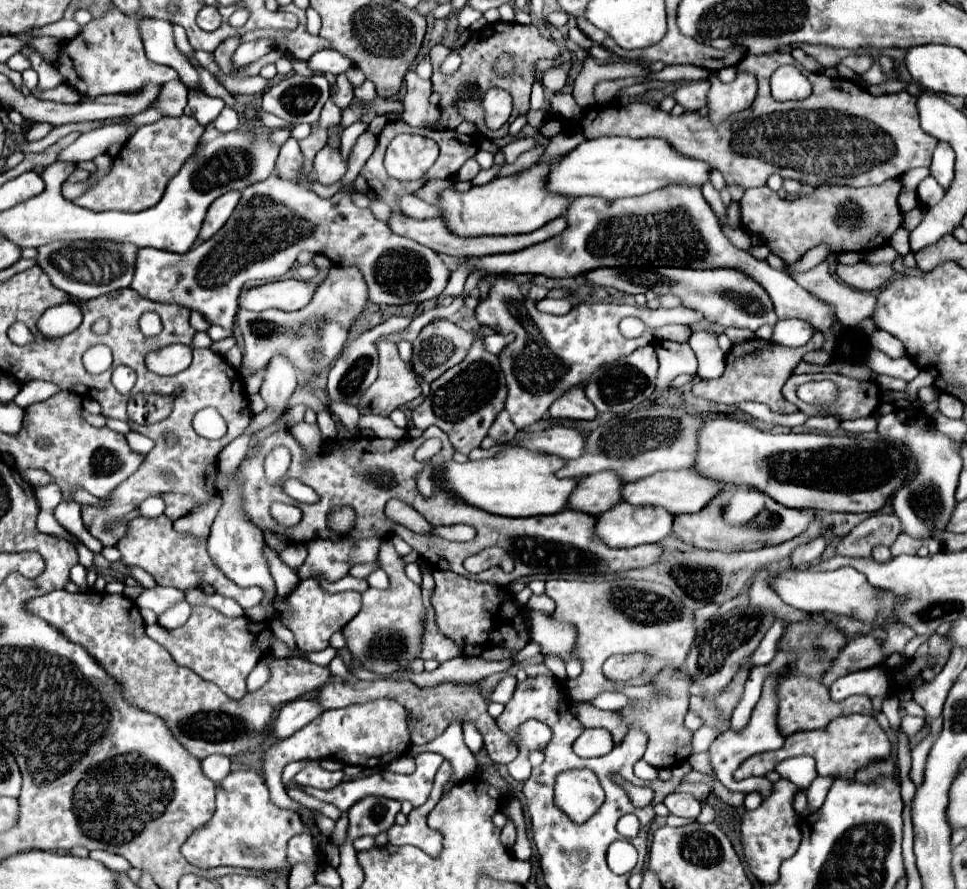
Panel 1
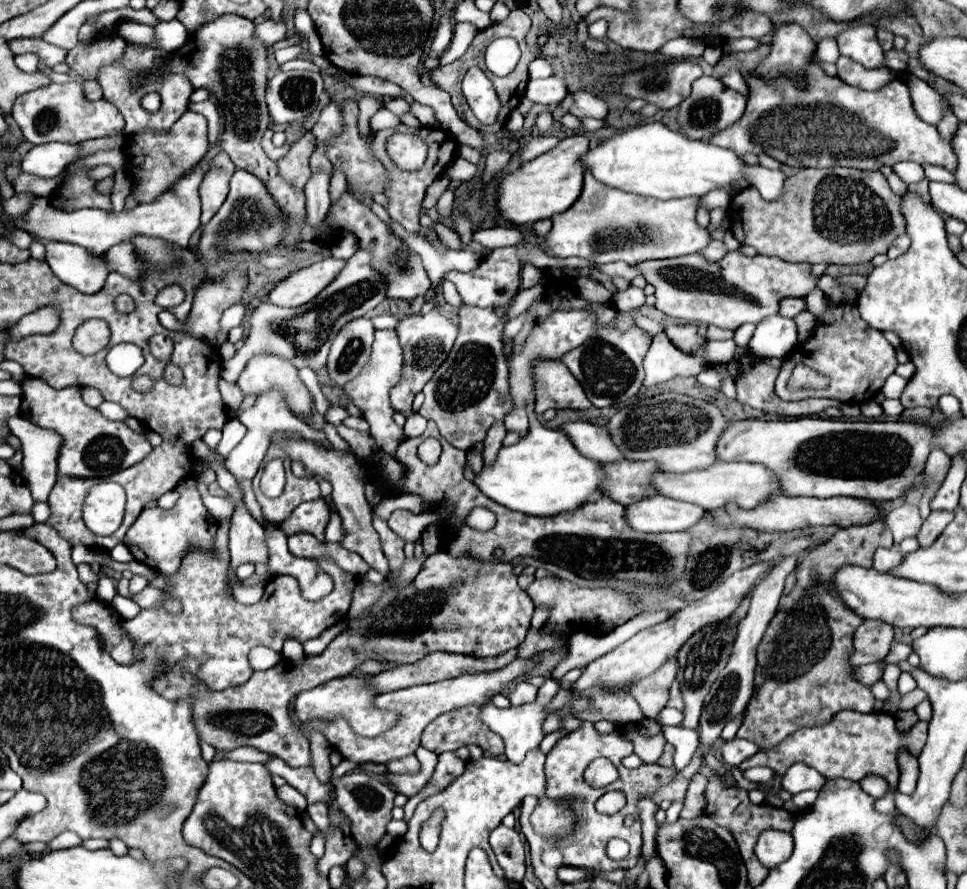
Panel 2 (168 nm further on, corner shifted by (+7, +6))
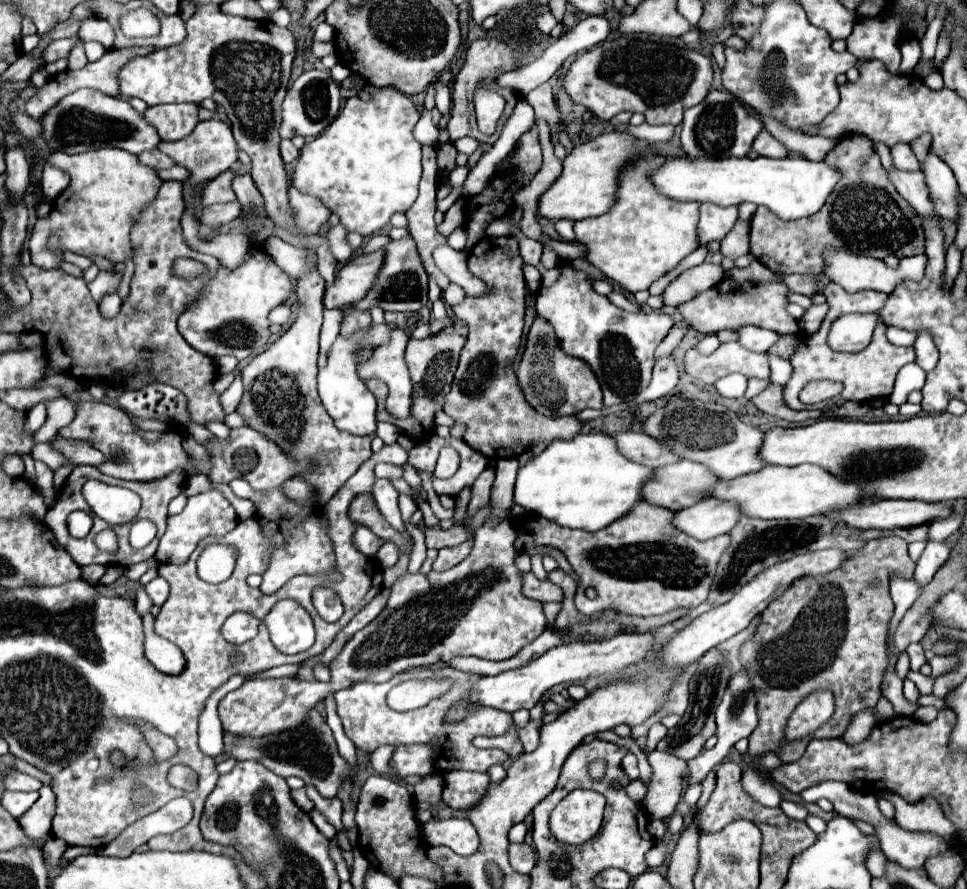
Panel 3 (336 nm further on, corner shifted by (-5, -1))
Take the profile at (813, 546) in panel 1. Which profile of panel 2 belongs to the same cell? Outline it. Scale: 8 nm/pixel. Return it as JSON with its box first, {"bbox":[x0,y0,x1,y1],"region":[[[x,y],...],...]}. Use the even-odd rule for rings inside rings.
{"bbox":[700,557,798,745],"region":[[[784,557],[780,561],[780,565],[776,565],[776,569],[772,569],[772,573],[768,573],[768,577],[764,577],[764,581],[760,581],[760,585],[756,585],[756,589],[752,591],[752,605],[746,613],[746,617],[738,623],[738,635],[728,659],[728,665],[722,669],[722,673],[718,675],[718,679],[712,683],[710,693],[706,695],[704,707],[702,707],[702,717],[700,717],[700,743],[704,745],[712,745],[720,739],[720,733],[724,729],[724,725],[742,715],[752,693],[754,693],[754,669],[756,669],[756,645],[760,643],[760,637],[764,635],[764,629],[768,627],[768,621],[772,621],[778,601],[782,597],[784,591],[784,581],[786,577],[794,571],[798,559],[796,557]]]}

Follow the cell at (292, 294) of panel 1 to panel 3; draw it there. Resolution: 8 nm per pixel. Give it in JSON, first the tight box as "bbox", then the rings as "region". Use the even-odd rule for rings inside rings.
{"bbox":[324,250,384,308],"region":[[[376,250],[370,256],[354,256],[350,262],[342,264],[336,280],[324,290],[324,308],[340,308],[360,300],[372,288],[376,272],[382,266],[382,258],[384,250]]]}

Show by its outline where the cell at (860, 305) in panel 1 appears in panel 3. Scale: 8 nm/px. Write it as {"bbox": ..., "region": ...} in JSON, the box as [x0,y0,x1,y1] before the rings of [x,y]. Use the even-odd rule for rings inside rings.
{"bbox":[676,276,798,334],"region":[[[776,276],[774,280],[754,280],[748,278],[734,286],[732,278],[726,278],[706,292],[700,292],[692,300],[676,306],[688,324],[702,334],[716,334],[720,330],[740,330],[742,326],[760,326],[774,330],[778,334],[796,334],[798,322],[788,314],[788,286]]]}

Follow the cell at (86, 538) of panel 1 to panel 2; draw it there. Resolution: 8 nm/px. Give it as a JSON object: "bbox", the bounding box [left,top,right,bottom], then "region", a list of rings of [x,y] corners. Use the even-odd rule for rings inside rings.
{"bbox":[8,417,62,501],"region":[[[12,417],[12,421],[8,421],[8,427],[12,427],[12,433],[20,439],[22,443],[22,453],[24,453],[24,461],[22,461],[22,477],[26,479],[28,489],[32,491],[34,501],[46,501],[50,489],[56,483],[58,477],[58,455],[62,449],[62,435],[56,433],[54,429],[44,429],[34,425],[32,421],[24,419],[24,417]]]}

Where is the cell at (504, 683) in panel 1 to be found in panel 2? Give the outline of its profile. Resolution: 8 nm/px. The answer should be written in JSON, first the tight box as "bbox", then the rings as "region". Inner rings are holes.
{"bbox":[508,681,538,705],"region":[[[520,681],[508,697],[510,697],[512,705],[522,705],[522,703],[532,703],[536,699],[536,695],[538,695],[538,687],[534,687],[526,681]]]}

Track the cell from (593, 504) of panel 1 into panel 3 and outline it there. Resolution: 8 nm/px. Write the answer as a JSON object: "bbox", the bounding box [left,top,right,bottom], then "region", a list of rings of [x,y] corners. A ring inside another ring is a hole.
{"bbox":[642,462,718,510],"region":[[[676,462],[668,468],[656,468],[654,476],[644,482],[642,500],[660,504],[660,508],[680,510],[696,504],[716,484],[718,478],[702,464]]]}

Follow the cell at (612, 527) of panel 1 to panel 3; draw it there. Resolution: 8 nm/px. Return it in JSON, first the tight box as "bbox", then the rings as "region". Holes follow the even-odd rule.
{"bbox":[672,498,740,540],"region":[[[704,498],[694,506],[676,510],[672,524],[696,540],[710,540],[732,530],[740,518],[740,510],[732,502]]]}

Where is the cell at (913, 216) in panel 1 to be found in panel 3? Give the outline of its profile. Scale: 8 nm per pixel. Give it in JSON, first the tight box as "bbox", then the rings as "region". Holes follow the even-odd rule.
{"bbox":[911,134,931,164],"region":[[[923,134],[920,138],[911,142],[911,148],[919,162],[922,164],[928,155],[928,148],[931,142],[930,134]]]}

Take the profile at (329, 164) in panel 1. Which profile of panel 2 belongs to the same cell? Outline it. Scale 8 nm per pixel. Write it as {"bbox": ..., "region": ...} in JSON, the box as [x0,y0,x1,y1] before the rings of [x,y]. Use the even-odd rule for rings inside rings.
{"bbox":[306,171,330,225],"region":[[[324,171],[314,173],[306,185],[306,211],[310,225],[320,225],[330,211],[328,185],[330,177]]]}

